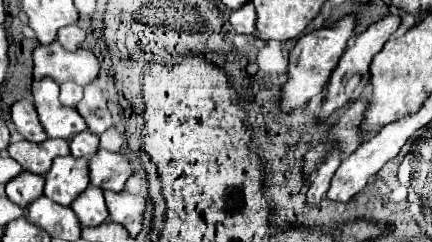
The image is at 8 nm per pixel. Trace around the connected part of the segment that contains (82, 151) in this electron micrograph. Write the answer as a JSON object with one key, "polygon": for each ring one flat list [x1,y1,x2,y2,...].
{"polygon":[[84,130,84,132,80,132,78,136,74,136,70,140,72,156,74,158,82,158,82,156,90,158,90,156,94,156,98,152,98,144,100,144,98,136,92,134,92,132,88,132,88,130]]}

